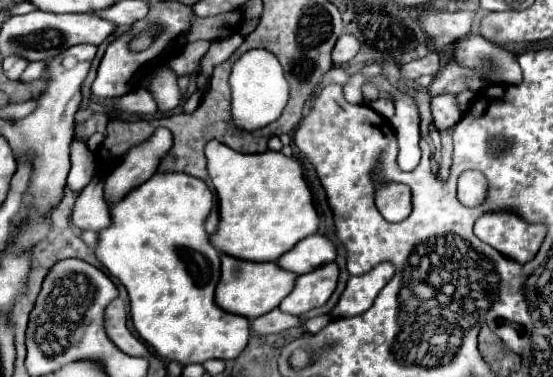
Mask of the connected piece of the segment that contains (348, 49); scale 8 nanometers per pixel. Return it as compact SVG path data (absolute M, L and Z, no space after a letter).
M341 35L331 51L331 59L335 65L349 63L359 53L359 41L353 35Z

